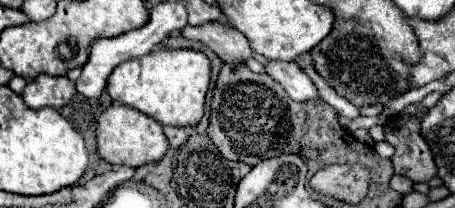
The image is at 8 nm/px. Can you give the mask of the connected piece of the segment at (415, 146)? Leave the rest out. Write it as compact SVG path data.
M422 107L416 115L394 115L386 123L386 141L396 149L392 157L394 169L414 183L438 175L432 149L420 135L420 123L428 111L428 107Z

